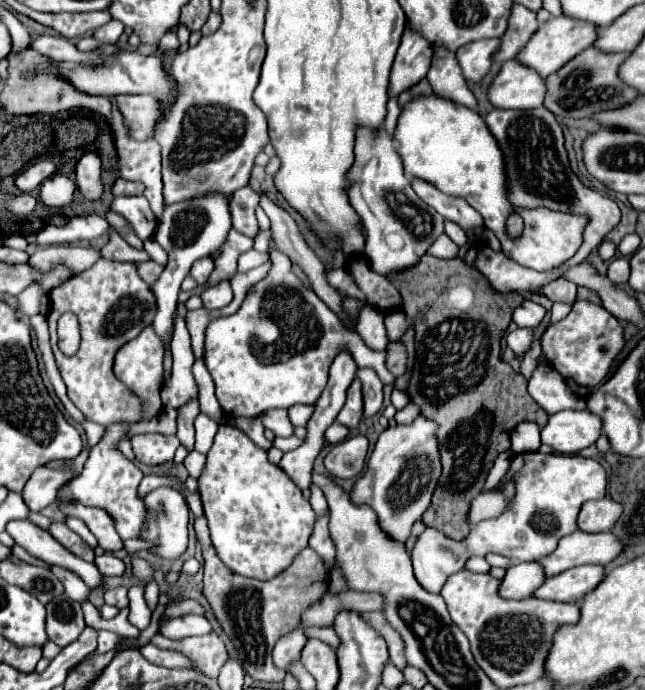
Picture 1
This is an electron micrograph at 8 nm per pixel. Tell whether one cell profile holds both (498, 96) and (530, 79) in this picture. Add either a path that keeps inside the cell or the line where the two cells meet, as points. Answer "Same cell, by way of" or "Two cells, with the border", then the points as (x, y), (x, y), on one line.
Same cell, by way of (527, 82)

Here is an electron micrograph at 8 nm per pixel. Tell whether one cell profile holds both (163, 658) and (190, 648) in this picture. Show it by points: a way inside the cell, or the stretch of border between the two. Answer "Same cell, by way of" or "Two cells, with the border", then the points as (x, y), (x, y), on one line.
Two cells, with the border (150, 642), (159, 647), (159, 649), (183, 654), (184, 658), (187, 658), (194, 664), (193, 669)

